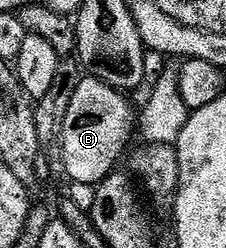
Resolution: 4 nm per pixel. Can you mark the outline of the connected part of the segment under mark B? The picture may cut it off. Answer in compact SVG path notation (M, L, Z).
M85 75L85 80L76 84L72 97L68 100L68 109L64 112L64 172L76 184L95 186L106 179L109 174L117 171L120 159L129 151L128 143L134 136L134 112L132 104L127 100L123 91L111 88L97 76Z

